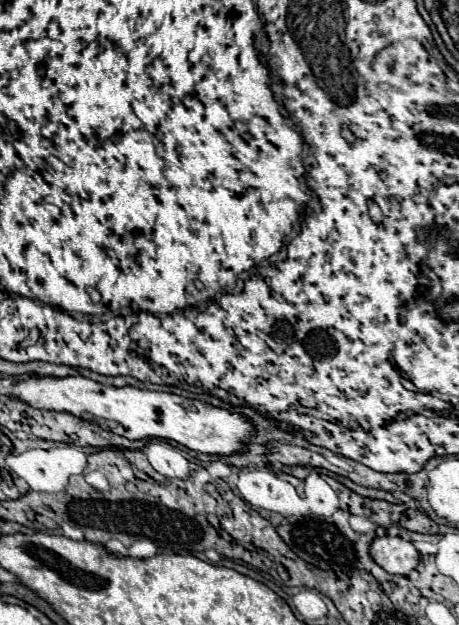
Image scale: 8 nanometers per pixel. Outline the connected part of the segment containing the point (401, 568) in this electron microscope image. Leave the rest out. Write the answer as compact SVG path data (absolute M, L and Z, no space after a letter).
M391 535L373 539L371 557L387 573L397 573L397 575L409 575L409 571L413 571L421 559L419 551L413 547L411 541Z

